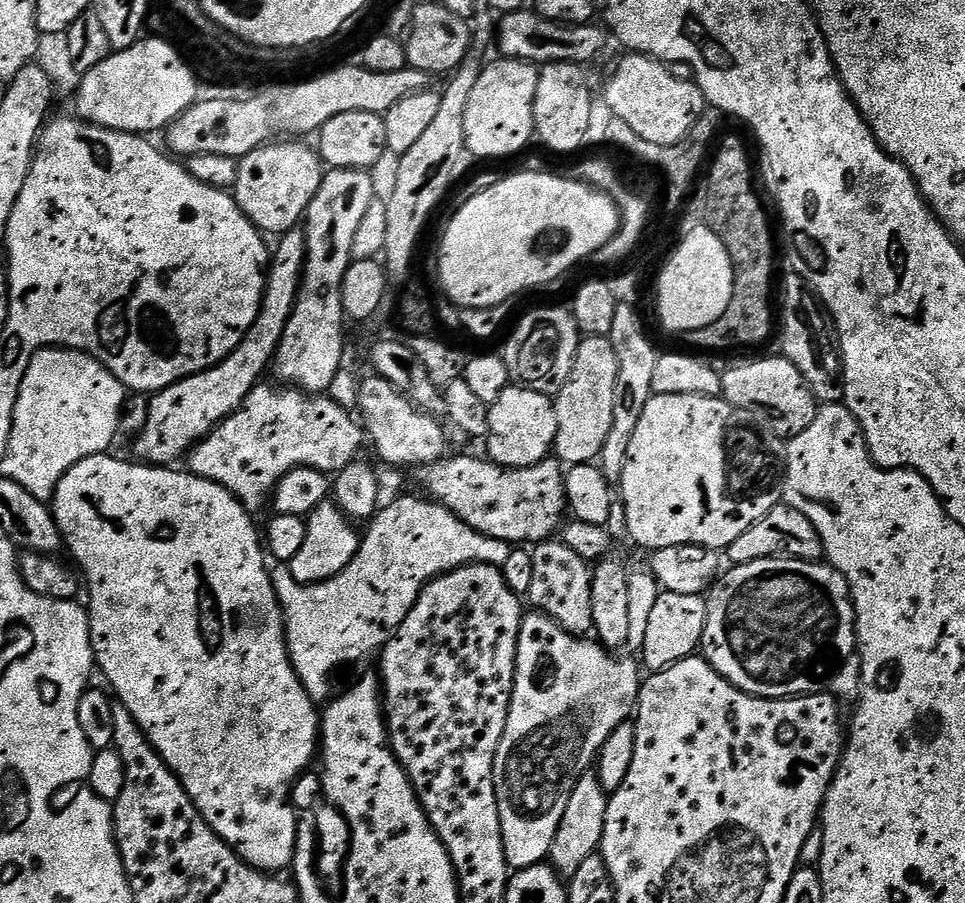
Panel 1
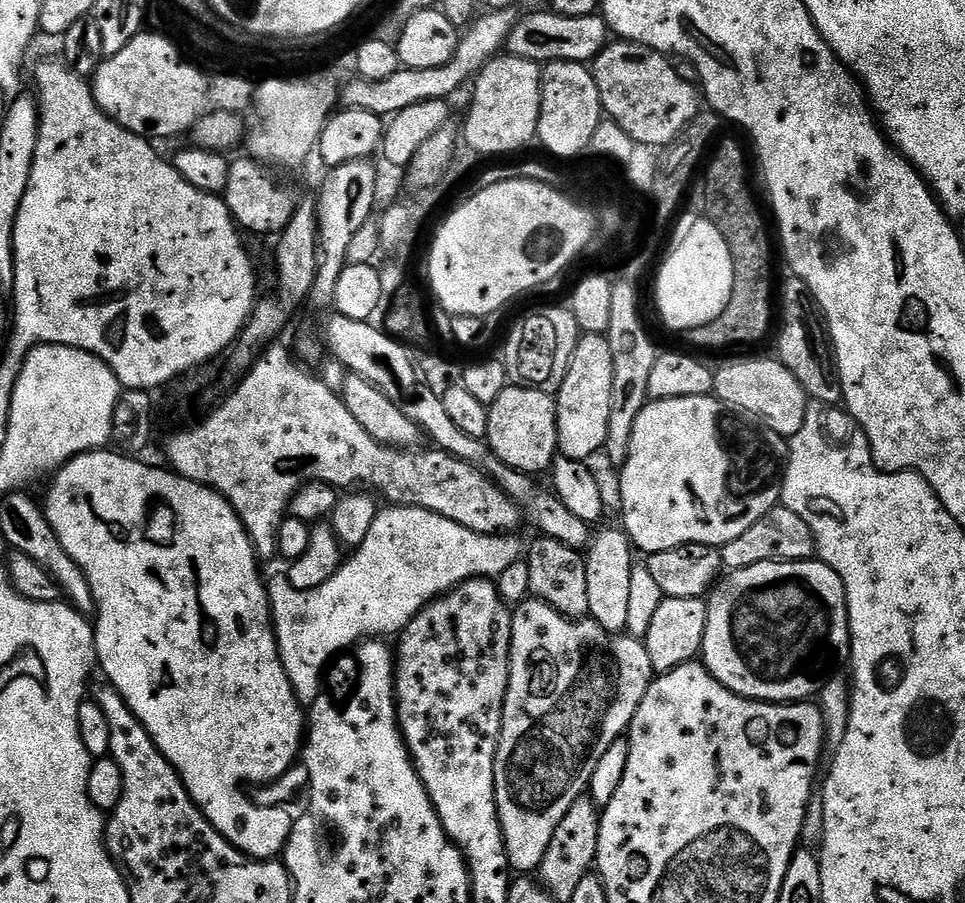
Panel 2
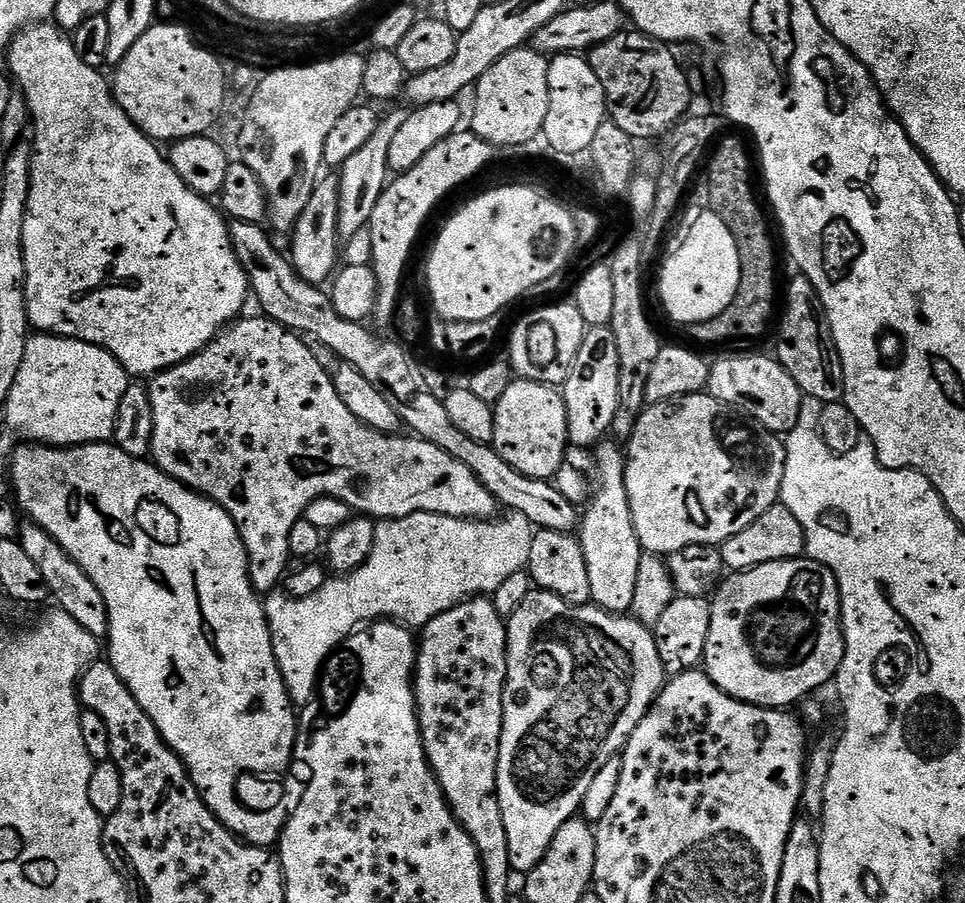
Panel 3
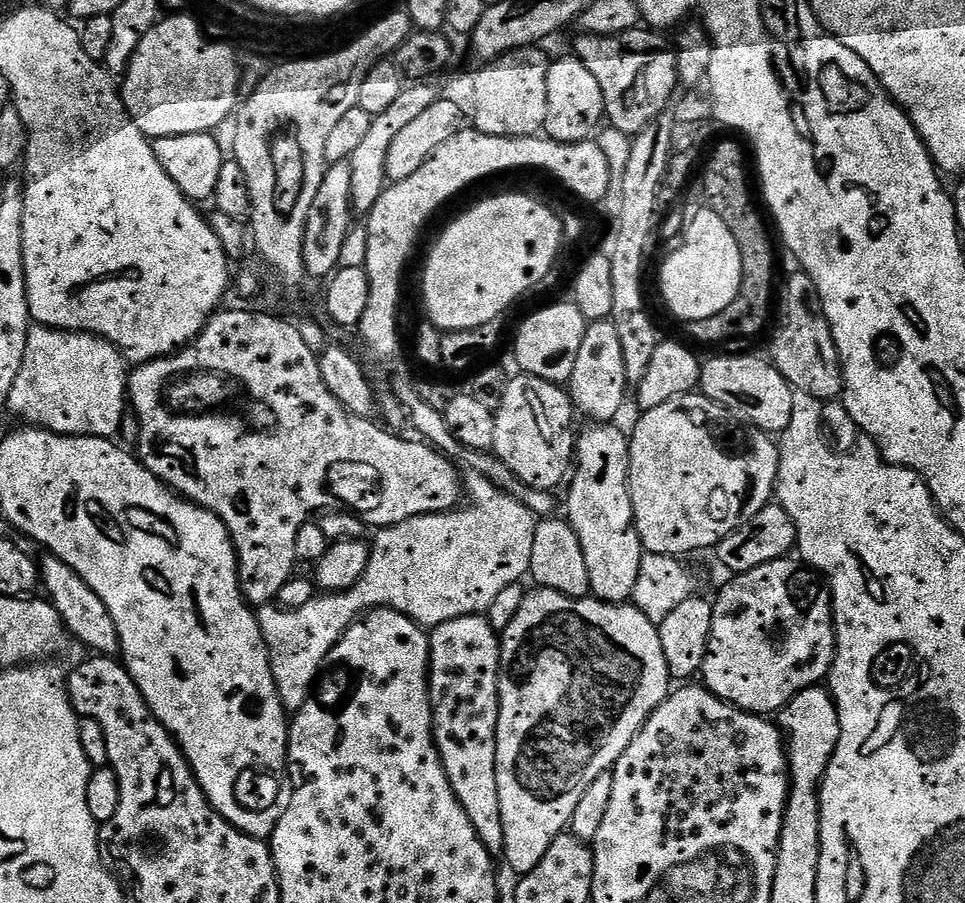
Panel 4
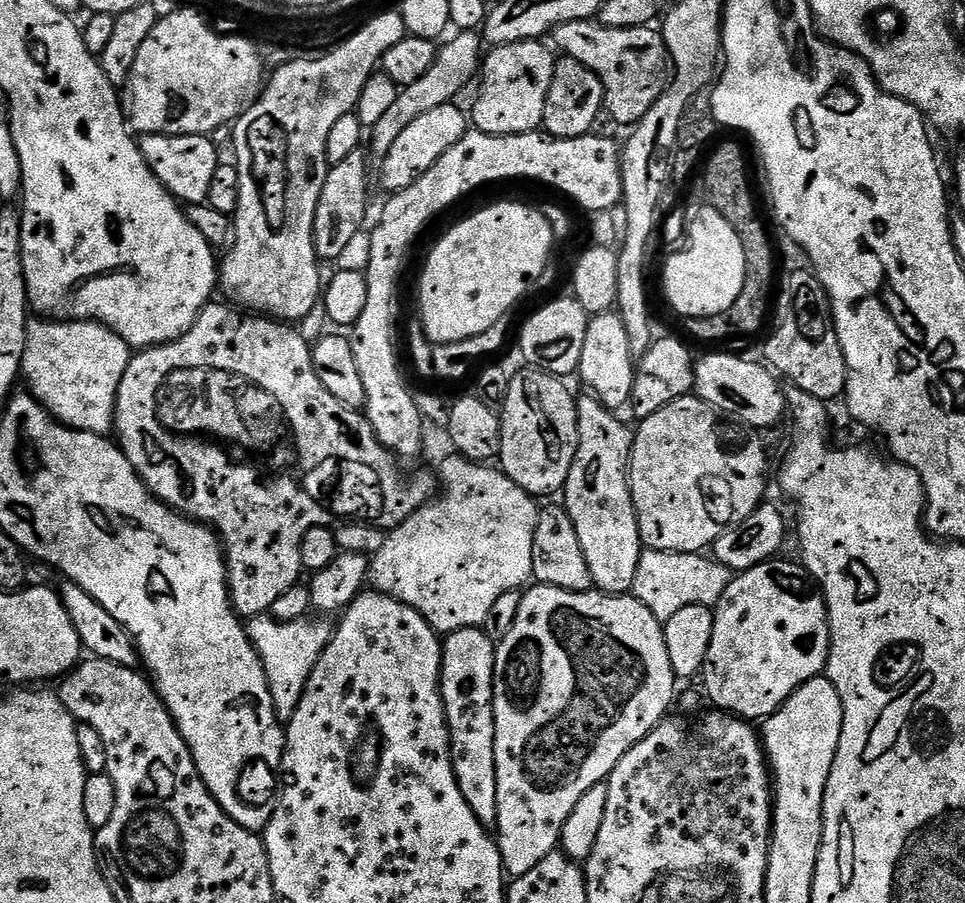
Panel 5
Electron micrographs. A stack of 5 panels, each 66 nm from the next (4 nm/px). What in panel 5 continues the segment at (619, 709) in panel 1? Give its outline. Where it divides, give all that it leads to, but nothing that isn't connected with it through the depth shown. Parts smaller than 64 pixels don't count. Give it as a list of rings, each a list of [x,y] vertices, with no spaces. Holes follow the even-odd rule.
[[[533,583],[522,595],[522,606],[518,610],[518,618],[514,626],[498,644],[498,660],[502,665],[502,691],[496,697],[496,737],[494,738],[494,754],[498,770],[498,818],[495,825],[500,828],[498,843],[504,859],[504,871],[515,878],[522,874],[530,874],[538,862],[542,862],[550,853],[557,851],[560,835],[574,810],[578,806],[578,798],[586,794],[595,784],[602,784],[612,775],[614,766],[628,751],[646,734],[650,734],[669,715],[668,707],[676,696],[678,677],[674,666],[670,664],[670,650],[664,641],[664,625],[643,602],[631,594],[613,594],[593,590],[590,592],[571,592],[555,588],[549,584]]]

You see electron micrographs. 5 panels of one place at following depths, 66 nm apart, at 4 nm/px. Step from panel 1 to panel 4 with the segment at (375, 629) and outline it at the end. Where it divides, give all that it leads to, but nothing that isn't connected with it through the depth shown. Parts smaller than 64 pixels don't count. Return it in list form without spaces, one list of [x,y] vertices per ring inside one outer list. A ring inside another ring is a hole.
[[[481,479],[480,483],[480,504],[476,504],[473,508],[461,507],[459,510],[450,512],[439,512],[438,514],[430,514],[429,516],[415,516],[406,522],[398,522],[389,528],[381,528],[375,533],[376,540],[371,541],[372,553],[370,554],[370,562],[366,566],[366,574],[362,574],[362,578],[355,586],[345,592],[329,592],[327,594],[317,594],[310,602],[306,602],[306,606],[298,606],[297,608],[281,608],[279,603],[259,605],[258,619],[260,621],[260,629],[264,635],[264,641],[268,647],[268,657],[272,663],[272,673],[274,674],[274,682],[276,689],[280,695],[285,709],[289,713],[294,714],[304,705],[309,696],[314,691],[314,685],[317,683],[320,670],[324,667],[324,659],[330,654],[330,650],[344,636],[344,631],[355,624],[365,614],[374,608],[393,608],[396,612],[406,614],[413,620],[415,624],[419,624],[425,630],[436,628],[442,622],[450,622],[454,618],[462,618],[463,616],[479,616],[487,613],[488,607],[494,602],[494,598],[498,598],[498,594],[502,594],[502,590],[506,590],[506,586],[511,584],[519,584],[530,572],[530,554],[534,551],[534,530],[538,523],[538,517],[531,512],[521,500],[515,500],[509,492],[505,492],[502,488],[497,488],[491,480]]]

